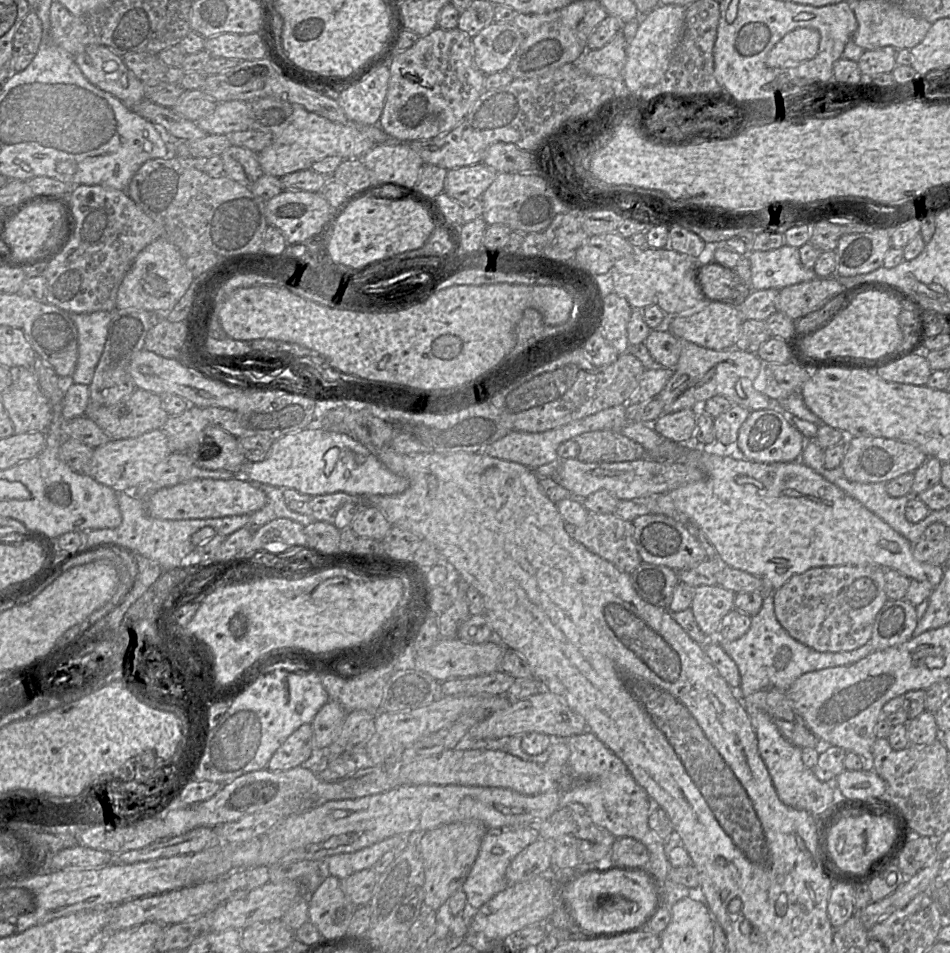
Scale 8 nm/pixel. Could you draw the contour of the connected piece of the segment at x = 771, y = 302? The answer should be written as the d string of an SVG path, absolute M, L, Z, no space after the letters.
M765 289L753 290L750 295L740 304L735 306L742 320L765 321L776 312L776 298L780 290Z

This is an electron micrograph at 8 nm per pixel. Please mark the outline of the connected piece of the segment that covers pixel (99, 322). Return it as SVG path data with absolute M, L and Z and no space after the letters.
M112 311L69 313L78 336L78 357L69 381L89 386L103 352Z

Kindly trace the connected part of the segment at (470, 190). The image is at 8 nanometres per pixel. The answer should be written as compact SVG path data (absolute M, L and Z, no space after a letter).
M482 162L450 169L444 180L443 192L463 205L480 198L497 174L496 170Z

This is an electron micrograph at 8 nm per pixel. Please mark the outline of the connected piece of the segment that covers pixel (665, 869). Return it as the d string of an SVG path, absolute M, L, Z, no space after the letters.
M589 730L568 738L567 745L570 750L568 764L574 773L574 786L561 793L560 807L580 803L597 826L606 829L616 838L631 837L643 843L649 852L649 864L645 870L662 882L667 906L672 906L684 897L697 895L697 891L667 879L672 867L667 859L669 846L649 828L651 798L637 783L624 762Z

